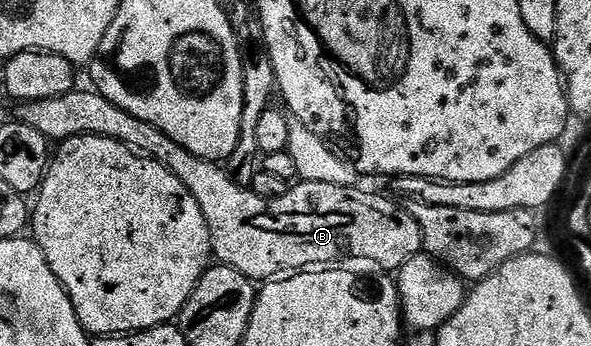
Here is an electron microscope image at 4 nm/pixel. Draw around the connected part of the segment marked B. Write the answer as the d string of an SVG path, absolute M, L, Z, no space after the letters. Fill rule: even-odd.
M75 90L43 100L28 100L17 105L16 116L19 121L50 142L71 140L77 136L103 136L125 144L127 148L137 150L141 155L157 160L158 163L176 174L180 182L196 198L200 210L204 214L204 222L208 222L210 246L213 255L229 268L240 270L248 279L255 282L269 282L287 274L300 272L324 272L327 268L345 268L347 272L357 272L359 276L369 277L371 274L394 274L408 262L408 258L419 255L423 251L422 231L405 207L393 204L386 196L377 196L374 192L361 192L361 187L345 188L332 186L328 182L295 183L280 198L265 200L257 196L249 187L240 185L233 175L221 163L204 158L196 158L184 146L172 142L168 134L156 130L148 122L140 122L140 118L132 118L128 110L120 110L108 98L104 98L97 90L81 92Z

